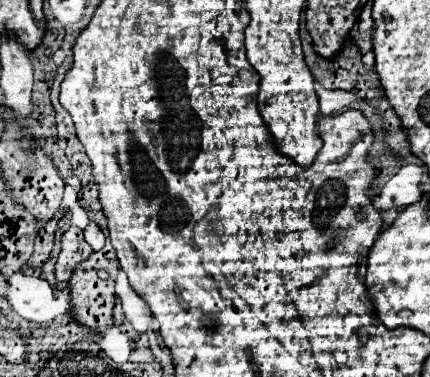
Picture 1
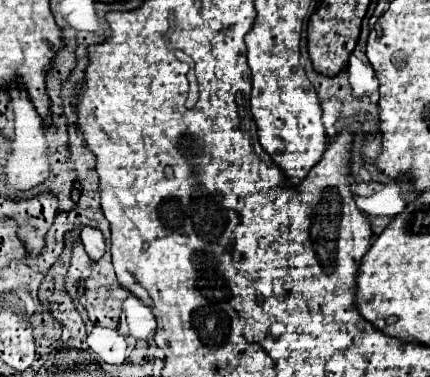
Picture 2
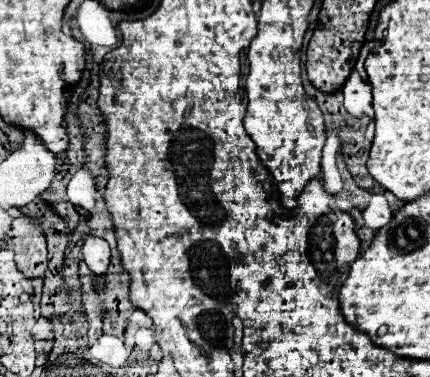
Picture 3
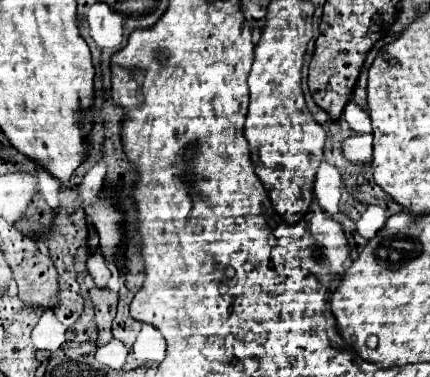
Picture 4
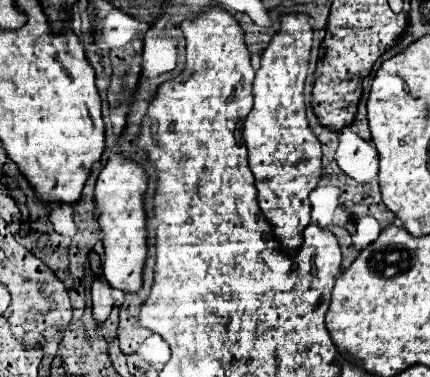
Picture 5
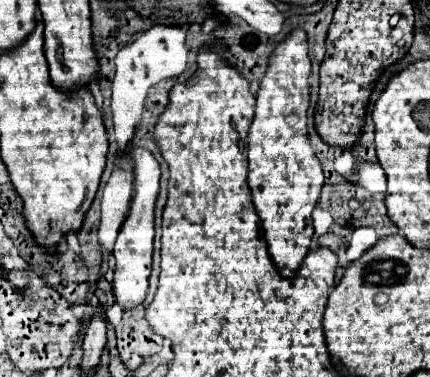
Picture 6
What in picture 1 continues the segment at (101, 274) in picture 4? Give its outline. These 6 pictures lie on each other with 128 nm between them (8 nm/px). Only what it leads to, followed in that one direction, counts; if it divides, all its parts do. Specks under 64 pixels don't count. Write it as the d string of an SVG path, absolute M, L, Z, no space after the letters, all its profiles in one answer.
M90 222L84 228L84 238L92 246L92 250L100 250L104 246L104 232L102 232L102 228L96 222Z

